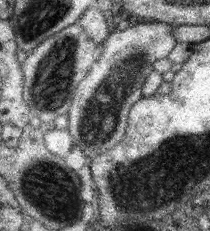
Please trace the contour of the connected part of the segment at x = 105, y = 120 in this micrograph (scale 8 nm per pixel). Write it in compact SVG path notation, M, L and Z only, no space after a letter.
M131 23L127 29L114 30L105 41L95 66L75 94L68 115L68 129L73 136L73 144L82 148L82 152L86 152L90 158L116 148L127 136L129 115L143 98L142 88L146 78L155 71L156 62L168 58L177 44L171 24Z

